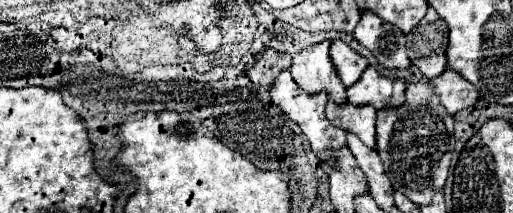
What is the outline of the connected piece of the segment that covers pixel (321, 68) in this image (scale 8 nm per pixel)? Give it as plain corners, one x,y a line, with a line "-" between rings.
320,42
302,50
294,58
290,74
294,82
300,84
300,88
304,88
304,92
310,92
310,94
326,92
334,104
342,106
346,102
346,96
344,96
346,88
336,76
334,64
328,56
328,48
330,48
330,42

